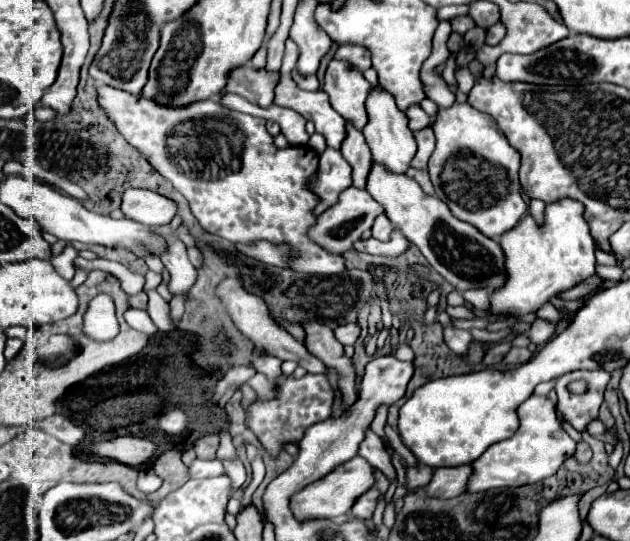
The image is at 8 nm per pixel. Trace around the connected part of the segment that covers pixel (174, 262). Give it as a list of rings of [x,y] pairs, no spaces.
[[[164,224],[162,228],[152,228],[152,232],[156,232],[156,236],[164,236],[164,240],[168,240],[168,248],[164,248],[160,258],[172,276],[170,292],[186,294],[196,282],[196,268],[190,264],[190,260],[186,256],[184,242],[176,236],[176,232],[172,230],[170,224],[168,226]]]

